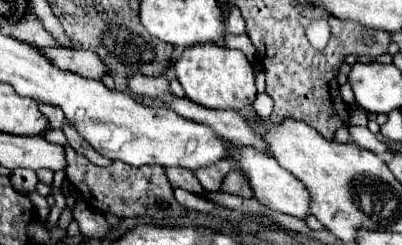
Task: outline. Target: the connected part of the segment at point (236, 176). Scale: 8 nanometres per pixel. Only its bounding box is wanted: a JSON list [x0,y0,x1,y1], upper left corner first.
[221,171,253,199]

